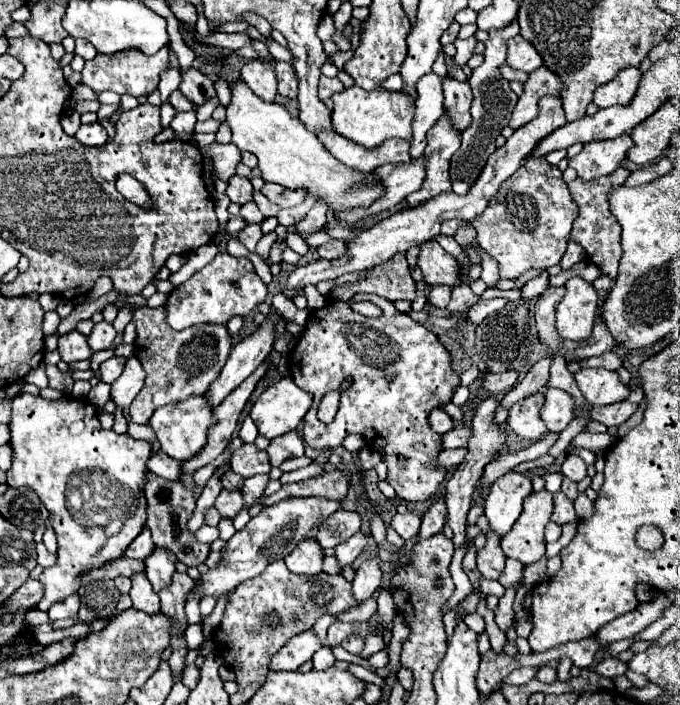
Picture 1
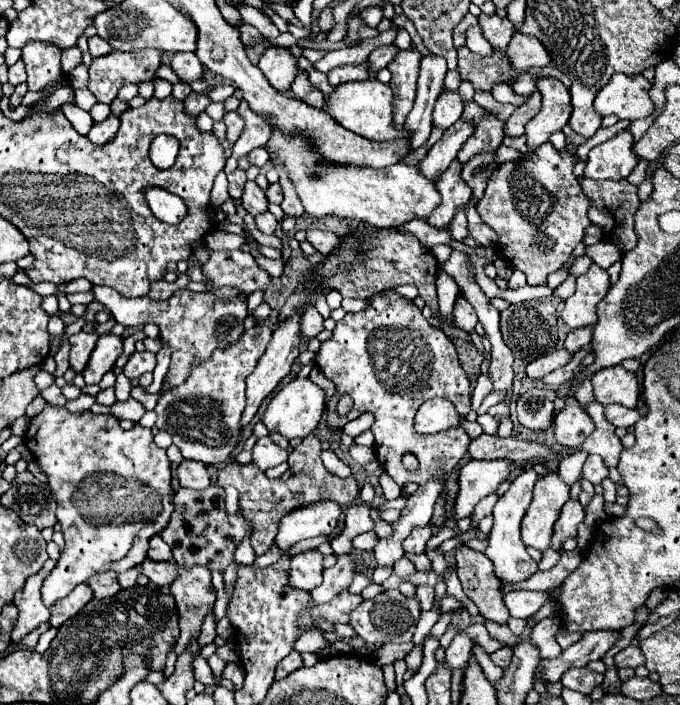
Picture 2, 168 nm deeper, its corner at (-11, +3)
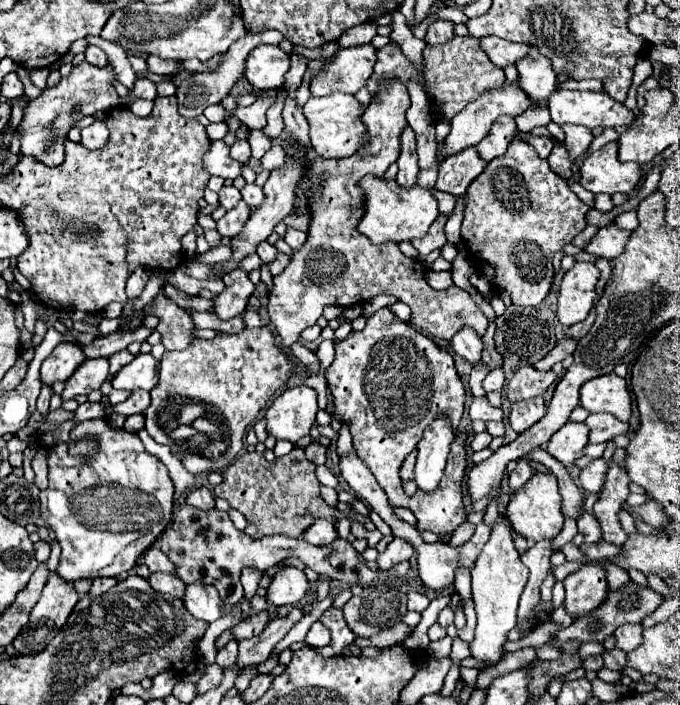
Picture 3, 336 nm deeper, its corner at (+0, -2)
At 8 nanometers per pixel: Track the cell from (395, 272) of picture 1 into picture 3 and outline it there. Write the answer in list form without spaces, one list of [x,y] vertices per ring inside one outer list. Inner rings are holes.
[[[382,80],[376,100],[372,100],[364,112],[364,124],[368,126],[368,134],[370,134],[368,146],[364,146],[364,150],[358,150],[356,154],[352,154],[348,158],[316,158],[308,164],[308,178],[300,184],[300,188],[308,196],[308,204],[312,210],[308,242],[292,256],[286,270],[282,274],[274,276],[274,286],[268,296],[270,322],[272,322],[272,326],[280,338],[280,344],[284,348],[290,348],[294,342],[298,342],[300,332],[304,328],[316,324],[316,320],[322,316],[324,306],[336,304],[336,306],[346,308],[350,304],[366,304],[368,300],[372,300],[378,294],[392,294],[392,296],[400,298],[404,304],[408,304],[412,308],[410,324],[428,332],[430,336],[450,340],[456,334],[456,330],[460,330],[460,326],[472,326],[480,336],[484,336],[488,318],[474,304],[474,300],[470,298],[468,292],[464,292],[458,286],[450,286],[448,290],[442,290],[442,292],[430,288],[426,282],[426,266],[422,262],[418,262],[414,258],[406,258],[400,252],[396,242],[372,244],[364,234],[360,234],[356,230],[356,222],[362,216],[362,202],[364,202],[362,190],[358,188],[358,180],[366,174],[382,176],[388,170],[388,166],[392,162],[396,162],[396,158],[400,154],[398,136],[400,136],[400,130],[406,126],[404,114],[406,114],[408,106],[410,106],[410,96],[408,96],[406,88],[402,86],[402,82],[400,80],[390,80],[390,82]]]

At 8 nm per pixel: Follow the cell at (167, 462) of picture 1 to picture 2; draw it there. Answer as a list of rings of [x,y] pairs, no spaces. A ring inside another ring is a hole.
[[[183,461],[177,467],[177,477],[181,487],[189,487],[189,489],[207,489],[211,485],[211,477],[205,465],[195,461]]]

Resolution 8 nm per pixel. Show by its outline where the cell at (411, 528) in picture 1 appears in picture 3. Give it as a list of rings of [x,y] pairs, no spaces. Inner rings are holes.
[[[394,538],[386,546],[386,550],[378,556],[376,562],[378,562],[378,566],[382,570],[388,570],[388,568],[392,568],[392,566],[396,566],[396,564],[400,564],[404,560],[410,560],[412,556],[414,556],[414,548],[404,538]]]

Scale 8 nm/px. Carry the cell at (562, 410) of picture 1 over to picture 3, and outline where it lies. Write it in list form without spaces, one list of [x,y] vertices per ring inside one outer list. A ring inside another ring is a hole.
[[[566,422],[548,442],[548,454],[560,460],[566,468],[574,468],[574,462],[582,456],[582,448],[588,444],[586,424]]]

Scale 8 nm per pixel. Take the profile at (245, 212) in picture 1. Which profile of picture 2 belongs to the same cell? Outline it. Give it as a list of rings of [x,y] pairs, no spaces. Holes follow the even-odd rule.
[[[267,211],[267,213],[263,213],[263,215],[259,215],[257,219],[255,219],[255,223],[257,223],[257,227],[265,233],[265,235],[273,235],[273,231],[275,231],[275,225],[277,225],[277,219]]]

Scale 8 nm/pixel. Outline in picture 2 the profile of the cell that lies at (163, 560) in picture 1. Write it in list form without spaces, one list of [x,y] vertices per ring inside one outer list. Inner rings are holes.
[[[195,565],[193,569],[179,567],[179,579],[169,587],[171,595],[177,601],[179,611],[179,627],[181,637],[175,645],[175,655],[179,657],[191,641],[195,641],[201,633],[203,619],[215,605],[215,589],[211,583],[211,571]]]

